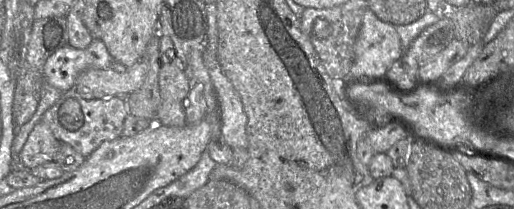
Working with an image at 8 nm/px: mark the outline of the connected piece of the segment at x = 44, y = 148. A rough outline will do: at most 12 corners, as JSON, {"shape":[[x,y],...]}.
{"shape":[[41,120],[20,152],[27,169],[55,162],[61,142]]}

